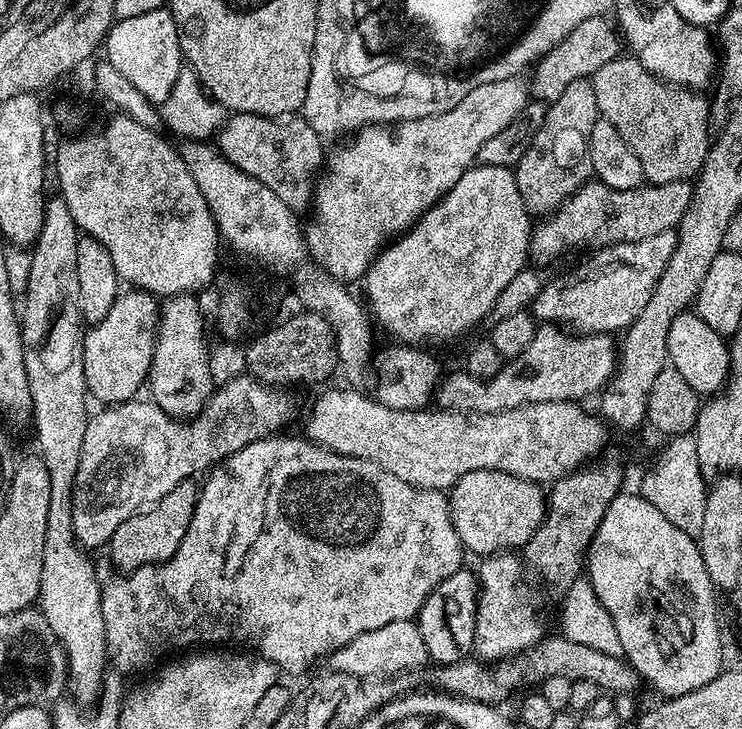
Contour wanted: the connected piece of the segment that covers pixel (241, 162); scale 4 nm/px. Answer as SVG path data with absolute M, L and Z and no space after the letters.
M237 112L225 119L218 133L220 153L258 182L270 186L293 210L307 209L313 203L314 181L326 160L324 144L300 114L281 118Z

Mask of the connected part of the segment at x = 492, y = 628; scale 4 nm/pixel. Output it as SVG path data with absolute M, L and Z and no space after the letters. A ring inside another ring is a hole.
M515 551L500 552L479 561L480 601L476 603L476 629L472 647L485 662L511 660L533 648L546 635L544 620L536 613L536 600L524 581L526 565Z

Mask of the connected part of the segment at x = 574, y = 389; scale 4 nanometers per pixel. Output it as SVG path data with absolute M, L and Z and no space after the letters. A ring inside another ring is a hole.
M544 322L537 327L534 342L530 342L522 354L505 362L498 374L483 381L466 370L452 372L449 376L447 373L441 379L434 400L441 409L450 412L478 414L494 414L534 402L584 402L587 396L595 397L608 385L616 372L617 363L618 344L611 335L577 334L551 322Z

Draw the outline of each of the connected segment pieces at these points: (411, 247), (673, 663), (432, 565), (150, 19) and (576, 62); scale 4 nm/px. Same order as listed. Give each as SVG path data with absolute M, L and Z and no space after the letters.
M477 163L474 170L469 170L454 182L454 186L436 203L431 210L424 213L407 232L395 237L387 246L380 249L367 272L362 277L362 285L368 291L367 307L374 317L375 323L386 328L397 341L413 346L423 345L423 340L452 340L455 336L464 336L479 320L484 320L493 315L498 298L506 286L510 286L510 278L522 271L530 260L530 249L532 247L532 229L534 227L533 217L526 210L522 202L522 194L518 194L518 182L516 173L512 168L502 166L490 166L489 164Z
M621 491L620 495L614 498L614 502L610 502L606 514L602 517L602 522L594 534L592 544L588 547L586 576L596 596L603 603L604 609L610 614L610 618L614 622L614 630L618 630L618 639L622 641L624 659L634 666L634 670L640 676L641 681L648 683L649 680L661 692L659 695L664 698L690 694L690 690L698 690L698 686L706 686L706 682L714 682L714 678L725 667L724 644L720 641L720 620L716 617L716 596L718 596L718 592L713 587L710 575L706 570L706 563L704 563L700 553L700 545L694 537L678 530L678 526L674 526L674 522L669 522L661 514L656 504L646 502L646 498L635 491L632 491L633 493L628 491Z
M277 434L258 442L250 442L250 446L227 456L207 473L208 481L200 488L190 530L186 530L186 538L182 538L178 550L168 561L117 575L117 580L112 580L109 584L107 581L103 585L100 594L102 622L106 630L108 659L115 671L121 674L136 672L175 648L188 650L193 646L204 645L239 646L274 662L281 673L304 672L315 660L320 660L323 656L324 659L332 657L336 651L354 642L362 634L373 632L382 626L390 626L390 622L419 617L420 607L429 594L465 563L466 549L451 521L449 497L441 489L419 488L410 482L402 482L402 478L394 478L394 474L382 470L369 460L331 452L329 448L314 444L307 438L299 440L296 436L284 435Z
M167 7L150 10L150 14L142 14L142 18L119 21L118 27L108 31L107 48L107 63L112 64L126 82L136 86L153 104L159 106L164 103L170 90L174 90L174 82L182 67L178 30Z
M595 16L580 22L578 26L562 39L554 48L538 60L534 78L530 80L531 95L540 102L549 104L558 100L559 95L570 86L570 82L589 79L606 63L619 56L622 40L615 32L607 17Z

